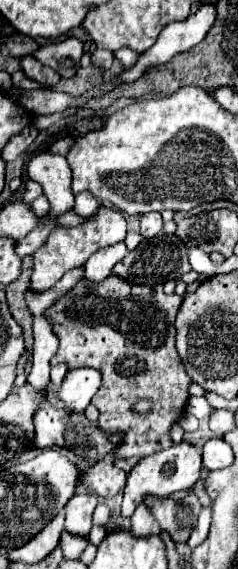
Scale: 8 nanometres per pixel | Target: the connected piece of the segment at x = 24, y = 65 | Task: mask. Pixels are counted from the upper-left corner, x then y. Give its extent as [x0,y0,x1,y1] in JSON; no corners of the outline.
[20,56,60,86]

